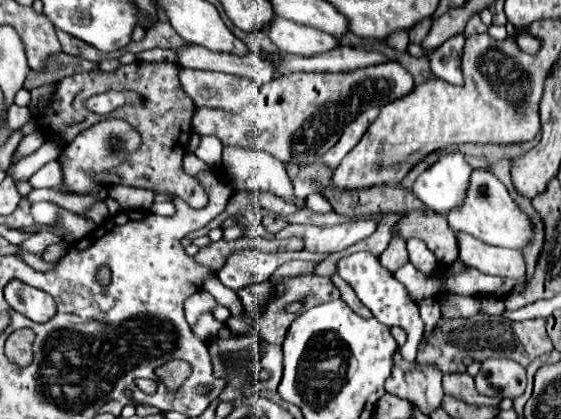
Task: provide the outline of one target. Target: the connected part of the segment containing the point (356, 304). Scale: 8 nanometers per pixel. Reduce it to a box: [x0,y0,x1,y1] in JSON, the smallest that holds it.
[333,274,373,318]

